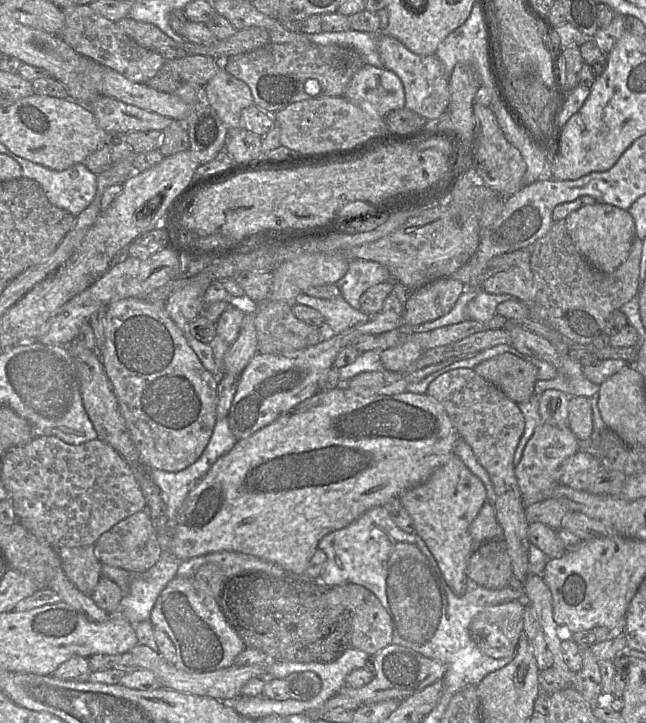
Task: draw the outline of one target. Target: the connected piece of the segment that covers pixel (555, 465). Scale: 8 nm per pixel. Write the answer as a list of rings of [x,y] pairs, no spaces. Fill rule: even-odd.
[[[542,422],[528,440],[520,462],[515,466],[515,475],[521,491],[524,506],[544,501],[550,489],[559,483],[559,469],[562,463],[581,449],[581,443],[567,427]]]

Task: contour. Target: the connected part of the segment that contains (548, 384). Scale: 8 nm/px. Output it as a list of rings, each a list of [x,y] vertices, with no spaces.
[[[560,353],[561,367],[557,376],[551,380],[537,380],[535,394],[540,396],[545,390],[560,390],[570,397],[591,398],[598,394],[599,385],[589,381],[583,374],[583,366],[567,353]]]

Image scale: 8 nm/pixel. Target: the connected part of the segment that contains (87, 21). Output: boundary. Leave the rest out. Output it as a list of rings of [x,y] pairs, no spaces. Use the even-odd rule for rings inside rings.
[[[90,5],[70,6],[62,10],[65,25],[58,34],[62,40],[77,53],[115,70],[133,82],[146,84],[167,62],[159,51],[138,45],[115,22],[96,14]]]

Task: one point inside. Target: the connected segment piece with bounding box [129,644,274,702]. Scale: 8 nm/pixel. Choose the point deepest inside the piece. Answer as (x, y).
(224, 684)

